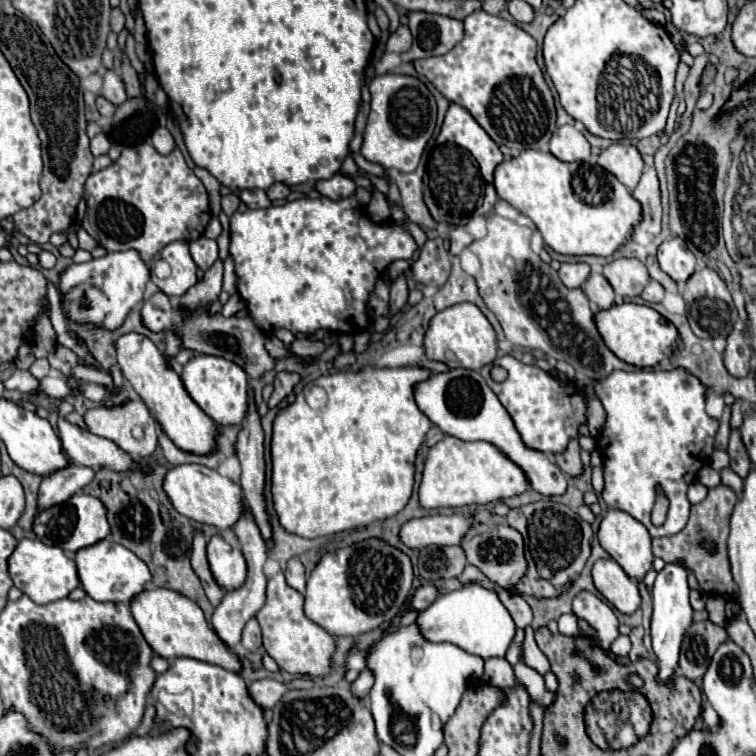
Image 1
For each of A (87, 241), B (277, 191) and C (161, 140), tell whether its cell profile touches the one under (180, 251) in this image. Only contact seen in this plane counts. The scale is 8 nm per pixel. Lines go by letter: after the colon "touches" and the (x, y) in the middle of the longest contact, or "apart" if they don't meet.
A: apart
B: apart
C: apart

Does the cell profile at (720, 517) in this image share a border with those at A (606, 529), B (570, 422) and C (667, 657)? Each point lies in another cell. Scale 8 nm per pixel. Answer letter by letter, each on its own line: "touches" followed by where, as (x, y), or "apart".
A: touches (651, 547)
B: apart
C: touches (680, 561)

